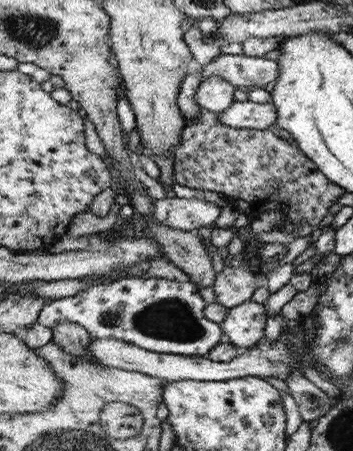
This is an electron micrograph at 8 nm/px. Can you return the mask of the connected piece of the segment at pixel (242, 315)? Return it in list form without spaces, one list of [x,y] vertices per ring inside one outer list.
[[[247,300],[234,308],[228,308],[221,327],[235,347],[253,348],[263,337],[267,315],[263,305]]]

